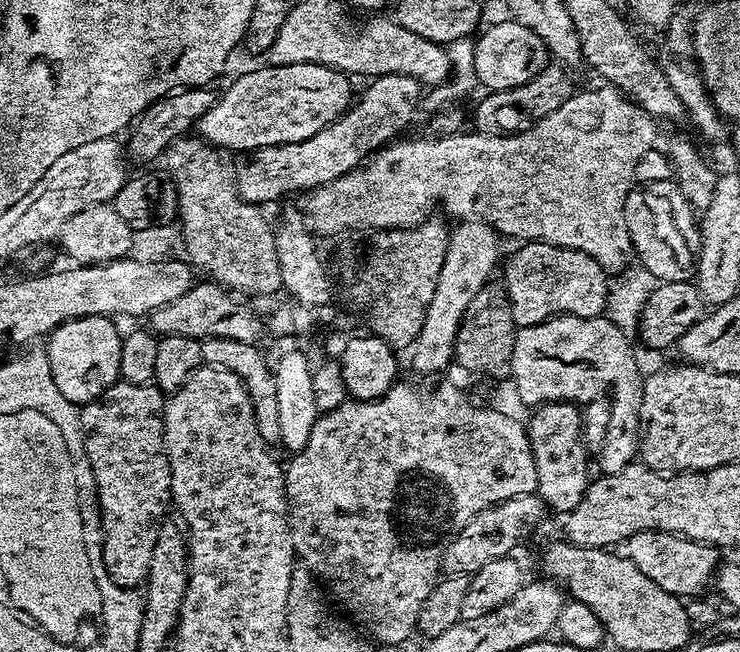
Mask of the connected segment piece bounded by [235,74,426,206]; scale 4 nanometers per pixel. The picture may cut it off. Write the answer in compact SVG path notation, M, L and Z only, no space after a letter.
M406 74L377 76L364 93L330 126L318 130L314 138L278 146L257 148L252 160L241 172L235 173L240 197L257 206L283 201L287 192L304 192L342 178L342 174L361 167L381 148L393 143L412 124L420 99L425 99L425 85Z

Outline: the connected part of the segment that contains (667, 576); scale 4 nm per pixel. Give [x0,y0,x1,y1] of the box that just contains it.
[626,532,722,598]

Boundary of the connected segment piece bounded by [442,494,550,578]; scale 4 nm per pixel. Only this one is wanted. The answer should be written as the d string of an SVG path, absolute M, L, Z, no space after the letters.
M536 494L519 496L482 510L448 545L444 553L443 571L450 576L471 578L478 570L482 570L482 566L494 562L494 558L512 556L524 536L530 535L547 516L550 516L550 509Z

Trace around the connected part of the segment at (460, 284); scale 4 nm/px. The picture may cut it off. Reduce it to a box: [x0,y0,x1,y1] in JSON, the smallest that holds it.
[402,219,502,376]

